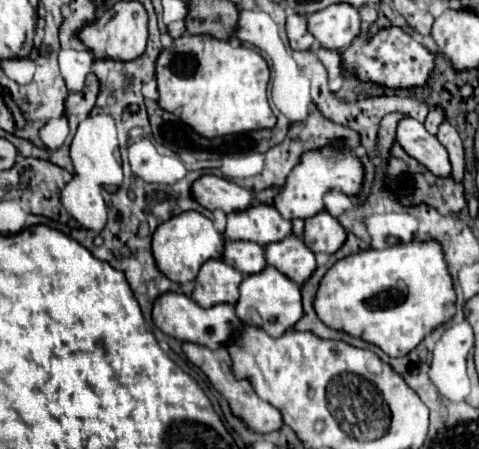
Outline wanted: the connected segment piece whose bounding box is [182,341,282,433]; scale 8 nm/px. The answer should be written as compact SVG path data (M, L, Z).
M184 341L184 343L182 343L182 351L186 353L186 357L188 357L196 367L202 369L202 373L210 379L210 383L214 385L214 389L228 401L232 413L234 413L236 417L240 417L250 431L254 431L254 433L272 433L272 431L278 431L278 429L282 427L282 415L278 413L278 409L274 409L270 403L262 401L262 399L254 393L254 389L252 389L252 385L250 385L248 381L238 381L238 379L234 379L232 361L230 361L230 355L228 355L226 347L218 347L218 349L212 349L212 351L210 351L210 349L204 347L204 345L196 345L196 343Z

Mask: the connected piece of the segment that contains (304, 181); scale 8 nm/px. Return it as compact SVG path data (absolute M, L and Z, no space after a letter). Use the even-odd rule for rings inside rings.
M334 143L320 151L308 151L302 155L302 161L288 175L284 189L274 197L274 207L280 211L280 215L284 215L284 219L308 219L322 211L322 195L328 189L340 187L346 195L356 195L360 191L362 179L364 167L346 147Z

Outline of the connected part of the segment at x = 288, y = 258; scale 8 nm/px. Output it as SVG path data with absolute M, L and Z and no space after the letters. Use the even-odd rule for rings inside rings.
M288 235L288 239L278 243L268 243L268 247L264 247L264 255L268 265L274 265L280 273L298 285L302 285L316 269L314 253L302 243L302 239L294 235Z

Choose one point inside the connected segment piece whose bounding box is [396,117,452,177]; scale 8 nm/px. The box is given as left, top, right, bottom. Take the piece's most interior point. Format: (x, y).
(415, 140)

